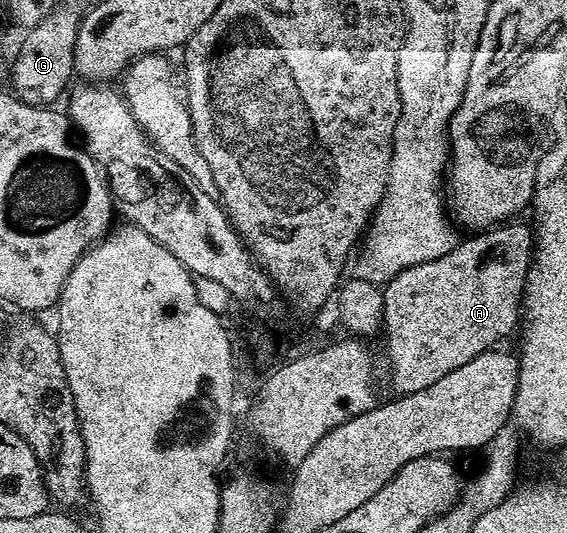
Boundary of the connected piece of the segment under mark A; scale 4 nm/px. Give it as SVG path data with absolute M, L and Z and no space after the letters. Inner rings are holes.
M507 222L478 234L472 240L456 243L455 248L436 260L409 266L401 270L392 280L382 285L383 326L387 356L391 364L391 388L400 396L421 392L498 345L513 328L518 327L522 306L523 287L527 285L527 271L533 259L533 232L523 224Z

